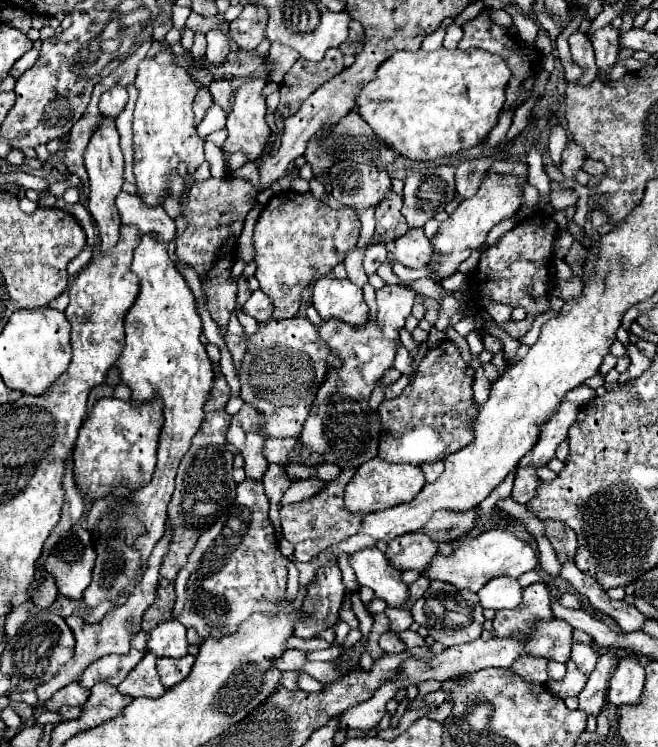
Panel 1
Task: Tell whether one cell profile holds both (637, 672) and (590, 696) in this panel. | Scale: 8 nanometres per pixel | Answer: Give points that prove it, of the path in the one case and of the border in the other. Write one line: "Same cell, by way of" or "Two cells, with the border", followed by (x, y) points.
Two cells, with the border (607, 700), (607, 687), (611, 675), (613, 674), (613, 671), (615, 670), (615, 667), (617, 665), (617, 661)

